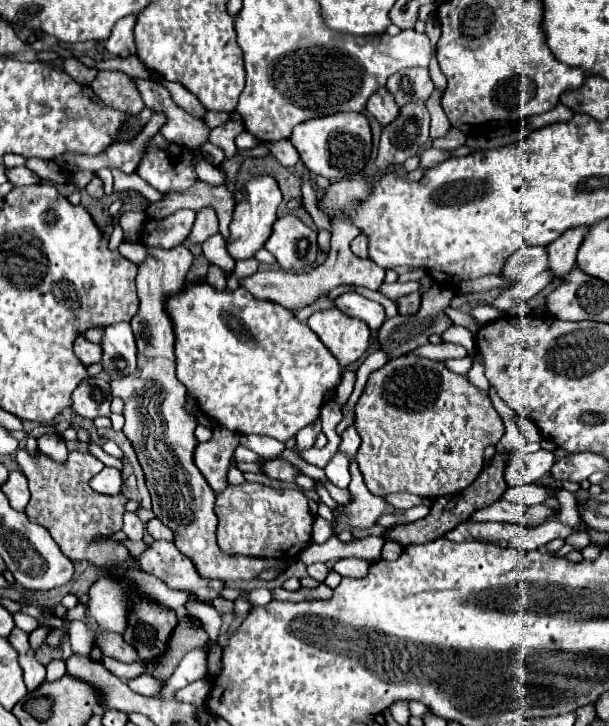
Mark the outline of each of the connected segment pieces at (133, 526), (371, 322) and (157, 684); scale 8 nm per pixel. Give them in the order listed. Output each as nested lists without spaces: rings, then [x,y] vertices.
[[[125,513],[123,515],[123,531],[131,541],[141,541],[145,535],[145,525],[137,519],[135,513]]]
[[[357,293],[339,295],[337,301],[335,301],[335,307],[349,317],[365,321],[371,329],[379,329],[381,323],[385,321],[383,307],[379,303],[363,297],[363,295],[357,295]]]
[[[141,675],[141,677],[135,677],[127,683],[133,691],[141,693],[141,695],[147,695],[147,697],[159,697],[163,687],[165,687],[165,681],[153,677],[153,675]]]

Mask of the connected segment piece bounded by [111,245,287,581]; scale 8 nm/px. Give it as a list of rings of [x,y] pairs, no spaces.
[[[145,245],[145,249],[147,249],[147,259],[137,265],[139,267],[137,293],[141,307],[139,313],[131,319],[133,333],[137,339],[137,351],[139,351],[137,371],[121,381],[111,381],[111,393],[125,401],[123,433],[131,439],[137,451],[139,463],[145,473],[147,489],[153,499],[153,513],[159,521],[163,521],[173,531],[175,547],[181,549],[181,553],[185,553],[193,561],[197,573],[203,579],[251,581],[269,569],[285,571],[287,561],[225,555],[217,547],[215,494],[193,463],[193,449],[197,445],[193,429],[197,427],[197,419],[183,411],[185,385],[179,383],[175,377],[175,353],[173,353],[175,333],[163,307],[163,301],[169,295],[175,295],[183,287],[193,255],[189,249],[181,245],[173,249],[159,249]]]

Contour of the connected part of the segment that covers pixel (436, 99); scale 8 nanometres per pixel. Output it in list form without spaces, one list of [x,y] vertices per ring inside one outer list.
[[[435,87],[435,91],[433,91],[433,95],[431,95],[431,99],[427,101],[427,105],[429,105],[429,113],[431,113],[431,137],[435,139],[435,137],[443,137],[447,131],[449,131],[449,119],[447,119],[447,115],[443,113],[443,107],[441,107],[441,97],[443,97],[443,91],[439,89],[437,91],[437,87]]]

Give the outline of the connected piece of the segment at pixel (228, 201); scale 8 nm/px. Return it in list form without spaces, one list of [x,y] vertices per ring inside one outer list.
[[[197,179],[183,193],[165,193],[161,201],[151,203],[147,209],[147,217],[165,219],[179,209],[197,211],[201,207],[213,207],[217,211],[217,217],[221,221],[221,235],[223,239],[229,239],[229,223],[233,215],[231,211],[235,207],[235,197],[227,191],[225,185],[209,185]]]

